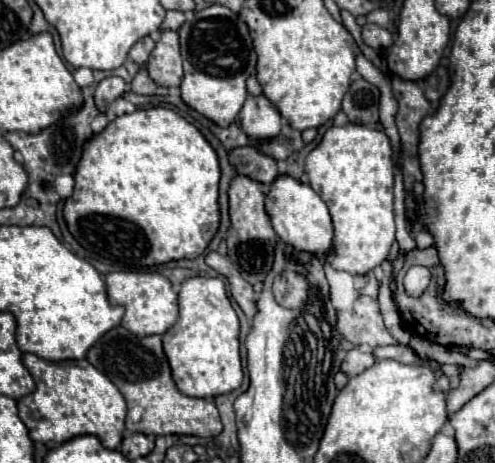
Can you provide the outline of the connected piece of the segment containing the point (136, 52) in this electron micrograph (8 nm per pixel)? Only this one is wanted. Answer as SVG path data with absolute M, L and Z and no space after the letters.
M144 37L130 49L130 59L136 61L138 65L144 65L148 61L152 49L154 49L154 39L152 37Z

